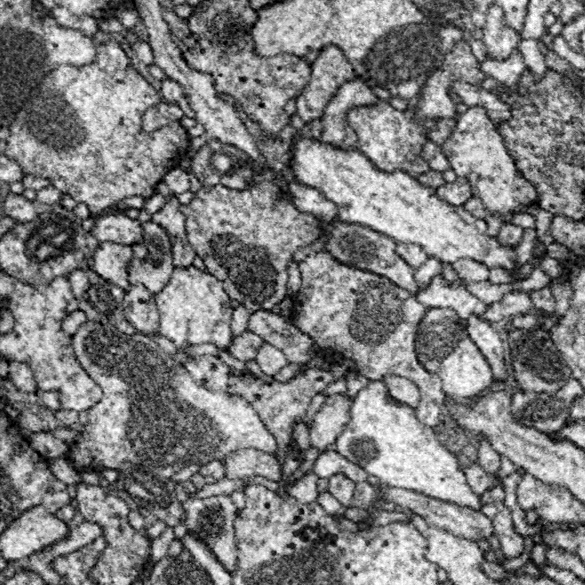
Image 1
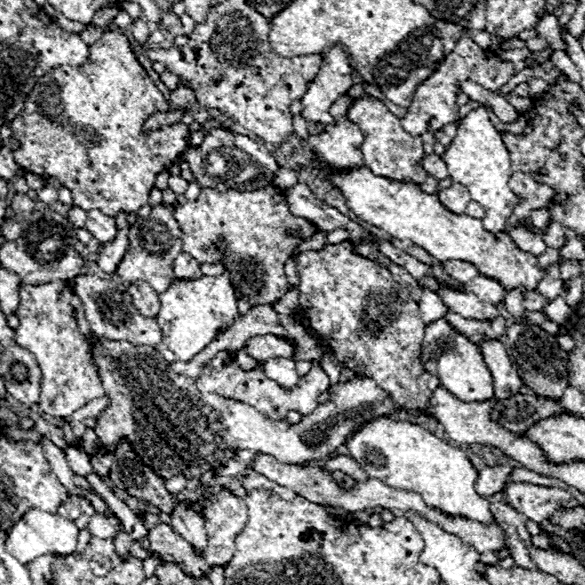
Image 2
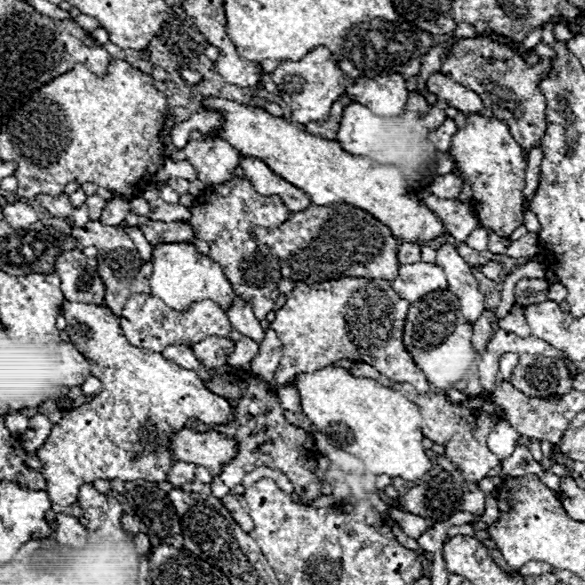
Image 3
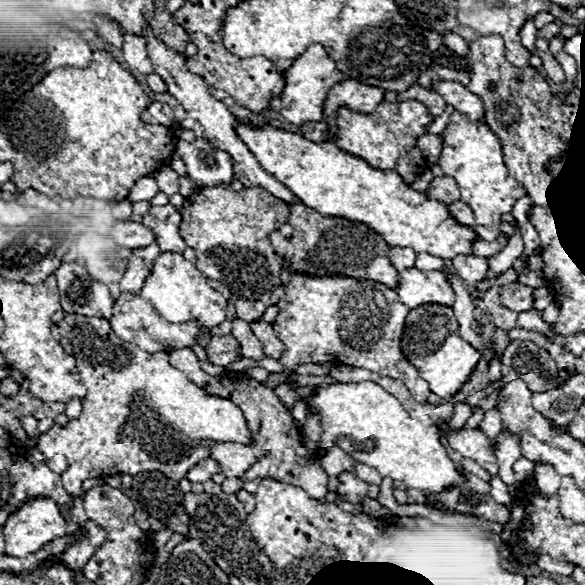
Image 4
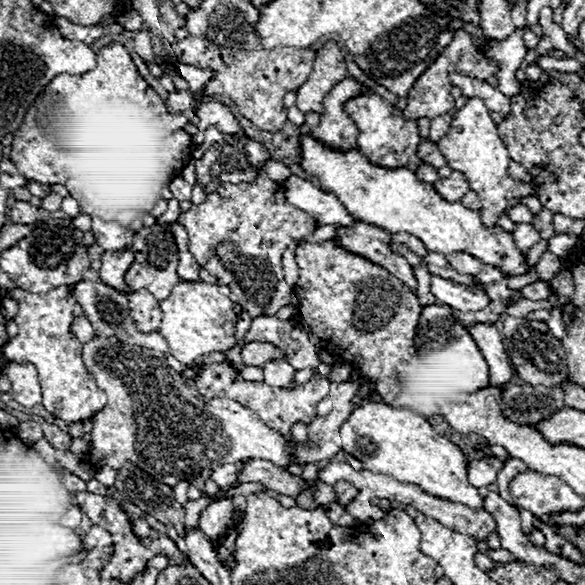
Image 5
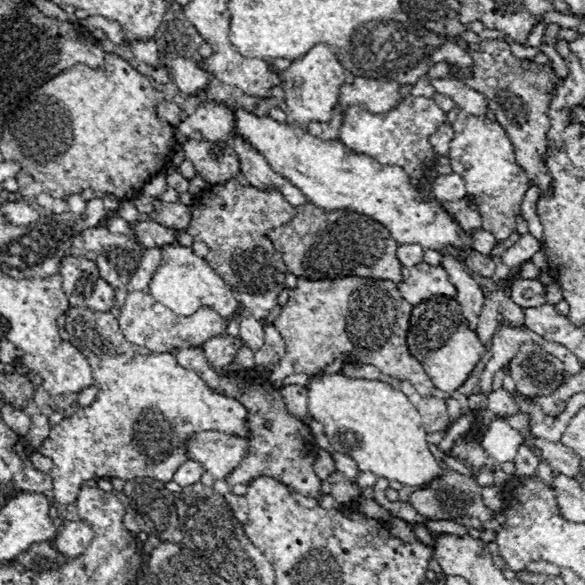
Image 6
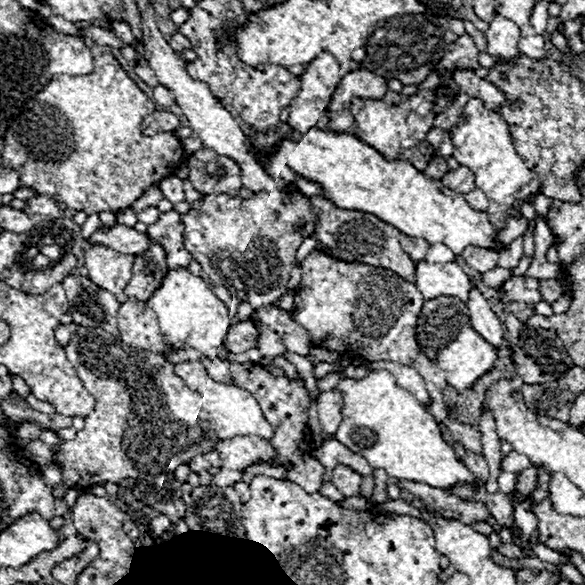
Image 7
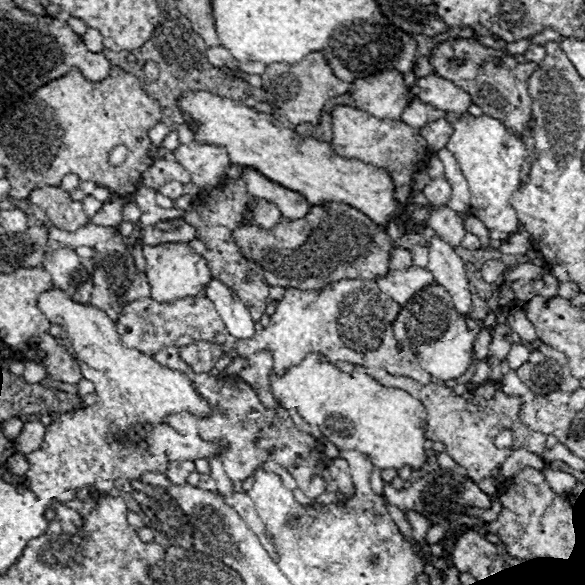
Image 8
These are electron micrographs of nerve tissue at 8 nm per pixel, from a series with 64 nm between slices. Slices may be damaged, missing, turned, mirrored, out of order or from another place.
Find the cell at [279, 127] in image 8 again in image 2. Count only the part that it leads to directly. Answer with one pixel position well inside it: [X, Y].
[402, 209]

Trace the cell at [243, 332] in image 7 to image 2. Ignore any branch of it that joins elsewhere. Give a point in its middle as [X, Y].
[263, 347]

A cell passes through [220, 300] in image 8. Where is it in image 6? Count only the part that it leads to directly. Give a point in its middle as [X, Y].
[251, 331]

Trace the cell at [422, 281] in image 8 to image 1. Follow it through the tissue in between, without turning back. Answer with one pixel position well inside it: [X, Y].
[441, 295]

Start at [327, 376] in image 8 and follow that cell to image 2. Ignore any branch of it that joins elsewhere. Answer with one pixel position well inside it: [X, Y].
[412, 459]

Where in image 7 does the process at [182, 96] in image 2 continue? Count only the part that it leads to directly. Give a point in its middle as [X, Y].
[165, 98]

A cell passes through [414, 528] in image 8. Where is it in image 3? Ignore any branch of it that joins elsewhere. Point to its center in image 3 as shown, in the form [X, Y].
[414, 526]

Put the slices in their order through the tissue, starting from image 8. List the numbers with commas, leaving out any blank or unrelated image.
8, 3, 6, 4, 7, 1, 5, 2

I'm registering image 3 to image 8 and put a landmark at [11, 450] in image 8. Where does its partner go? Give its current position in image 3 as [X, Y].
[17, 447]

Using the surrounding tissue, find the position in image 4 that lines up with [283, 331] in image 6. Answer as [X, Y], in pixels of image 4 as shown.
[275, 333]

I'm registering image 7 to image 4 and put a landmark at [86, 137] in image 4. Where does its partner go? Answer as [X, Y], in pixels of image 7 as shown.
[90, 144]

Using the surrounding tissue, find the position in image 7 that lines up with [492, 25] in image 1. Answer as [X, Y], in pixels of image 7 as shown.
[496, 16]

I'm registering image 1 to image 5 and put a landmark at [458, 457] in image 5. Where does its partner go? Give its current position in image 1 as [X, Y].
[461, 465]

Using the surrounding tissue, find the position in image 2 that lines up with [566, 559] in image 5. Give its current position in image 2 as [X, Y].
[569, 567]

